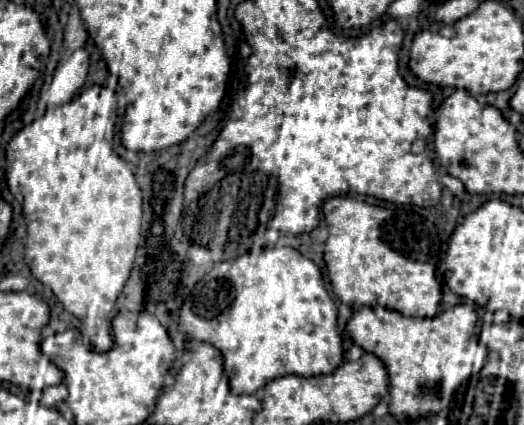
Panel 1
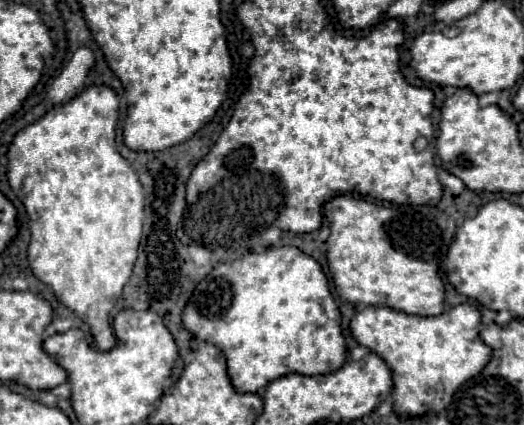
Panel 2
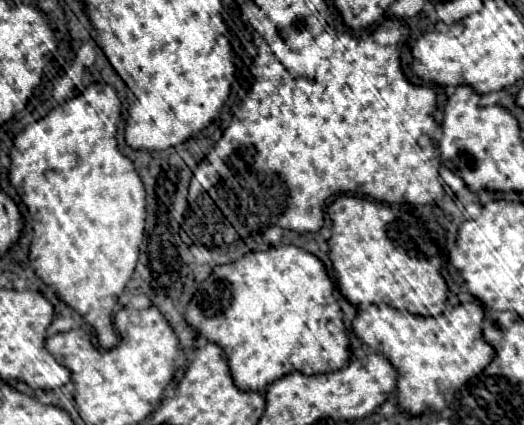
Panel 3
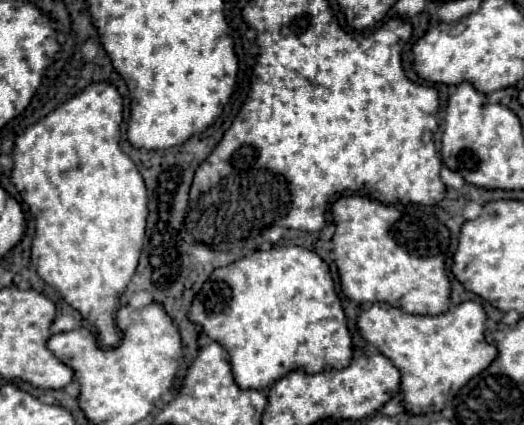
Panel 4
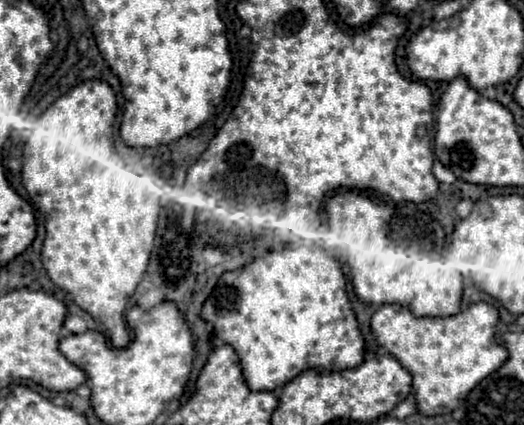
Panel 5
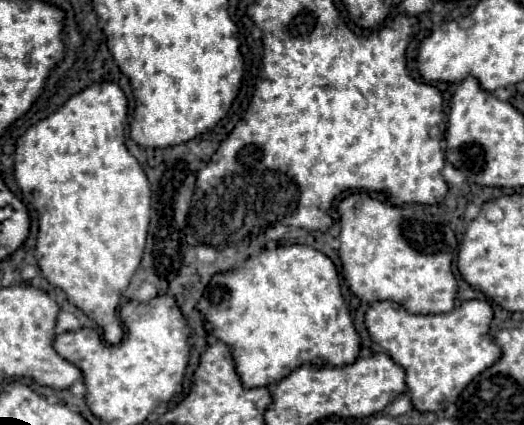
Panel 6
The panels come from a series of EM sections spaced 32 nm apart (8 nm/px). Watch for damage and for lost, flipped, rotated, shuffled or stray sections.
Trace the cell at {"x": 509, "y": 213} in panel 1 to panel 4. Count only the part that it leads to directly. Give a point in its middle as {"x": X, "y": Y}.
{"x": 513, "y": 256}

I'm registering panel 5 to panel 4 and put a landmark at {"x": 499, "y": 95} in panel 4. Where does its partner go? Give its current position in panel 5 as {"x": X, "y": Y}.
{"x": 490, "y": 93}

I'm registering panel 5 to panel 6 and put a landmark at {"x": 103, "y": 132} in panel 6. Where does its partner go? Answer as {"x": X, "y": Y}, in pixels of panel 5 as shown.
{"x": 94, "y": 131}

